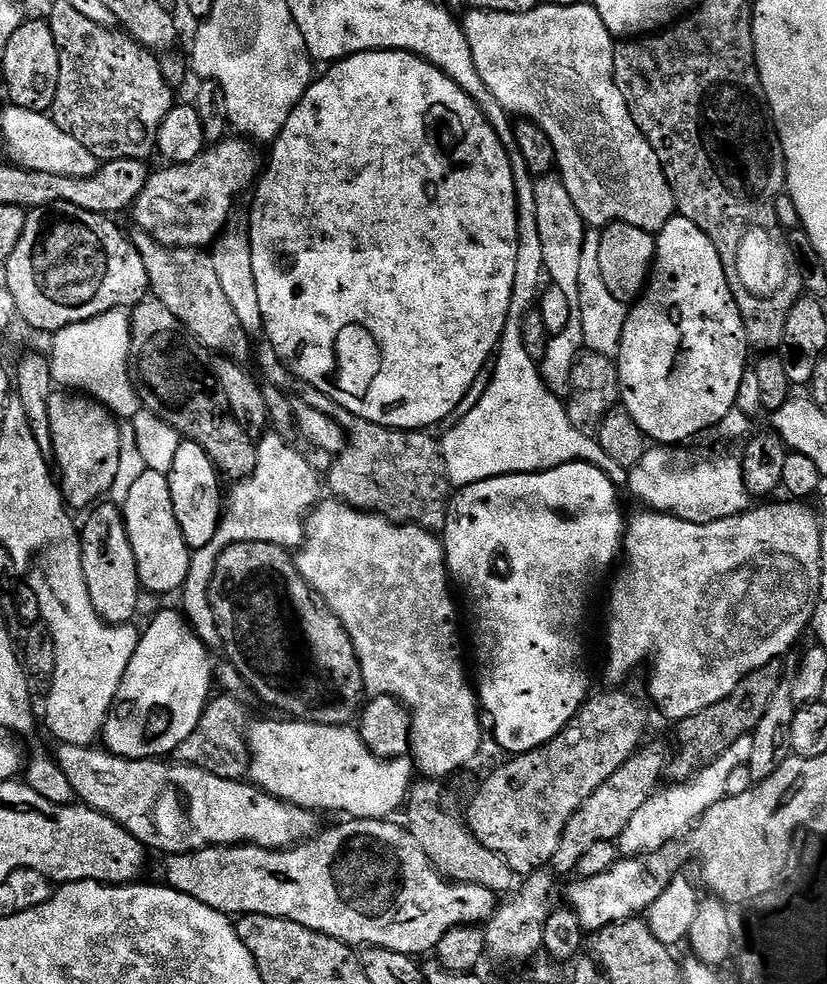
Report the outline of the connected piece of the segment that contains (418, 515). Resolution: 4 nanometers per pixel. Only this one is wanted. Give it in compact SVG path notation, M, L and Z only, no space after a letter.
M296 380L295 399L322 410L342 426L348 444L339 456L331 461L332 469L326 472L326 488L337 500L343 500L359 512L385 516L387 520L411 522L420 528L439 533L448 521L448 506L454 495L450 478L446 474L446 458L440 449L440 440L424 430L383 428L350 414L338 402L326 398L318 386Z

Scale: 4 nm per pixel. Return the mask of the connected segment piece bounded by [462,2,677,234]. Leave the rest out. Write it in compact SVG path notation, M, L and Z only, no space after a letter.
M544 2L526 14L469 11L465 16L468 17L463 17L462 20L464 33L470 42L470 54L474 54L474 66L478 66L478 74L482 78L486 90L490 90L490 94L494 94L497 102L510 114L526 120L533 120L544 131L546 138L554 144L558 175L564 181L578 214L582 214L585 225L596 230L603 230L610 224L629 224L653 234L658 234L663 230L673 216L677 215L676 195L672 193L672 187L662 170L658 154L654 154L650 142L646 142L642 130L638 130L628 109L626 98L622 98L622 90L618 90L614 78L614 38L610 34L610 30L606 30L606 22L602 22L595 6L591 3L584 4L584 2L577 2L574 6L554 6L551 2Z

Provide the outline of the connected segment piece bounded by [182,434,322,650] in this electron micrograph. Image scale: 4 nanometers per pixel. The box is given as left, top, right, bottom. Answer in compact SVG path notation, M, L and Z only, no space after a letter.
M265 434L259 437L258 466L254 474L235 485L232 493L227 493L226 507L220 517L217 533L202 549L193 551L190 562L190 574L182 589L184 596L183 615L186 617L196 637L209 649L221 647L218 634L218 622L214 618L214 606L210 606L208 587L214 578L216 563L222 553L235 544L246 542L270 542L289 550L296 550L303 545L306 535L306 521L313 508L321 499L322 476L312 469L312 464L292 444L287 444L280 434Z

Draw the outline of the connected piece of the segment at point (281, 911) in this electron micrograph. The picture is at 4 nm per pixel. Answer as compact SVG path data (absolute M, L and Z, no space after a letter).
M363 818L345 819L345 824L340 824L337 828L332 828L329 832L321 831L312 837L311 840L297 844L294 848L281 848L273 850L270 848L260 848L256 844L225 844L218 848L203 848L197 852L185 852L183 854L172 854L167 857L164 864L167 887L178 890L214 910L227 914L229 917L236 918L241 914L262 914L263 916L273 916L282 918L290 922L298 922L315 932L321 932L327 936L338 938L344 944L353 946L363 946L364 948L385 948L394 950L398 954L406 954L413 958L420 958L423 952L431 953L442 942L442 938L452 928L461 926L480 926L487 922L497 910L497 893L486 890L486 886L474 886L473 884L458 884L451 880L445 880L436 867L426 858L426 850L418 846L415 836L408 831L403 823L392 824L391 819L366 820Z

